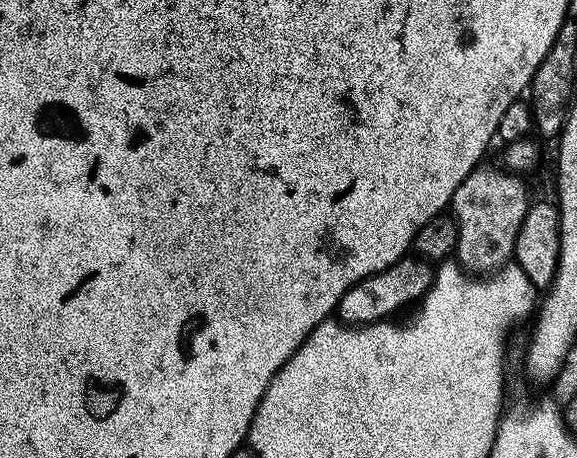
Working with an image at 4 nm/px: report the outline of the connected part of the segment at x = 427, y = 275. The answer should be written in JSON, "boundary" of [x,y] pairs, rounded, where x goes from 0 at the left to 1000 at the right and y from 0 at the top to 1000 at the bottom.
{"boundary":[[[700,561],[688,568],[681,579],[674,579],[674,587],[660,587],[660,596],[646,596],[603,631],[584,672],[586,703],[610,714],[633,714],[638,705],[660,705],[690,690],[685,686],[697,670],[711,672],[724,664],[733,642],[754,616],[754,594],[756,585],[738,566]]]}

